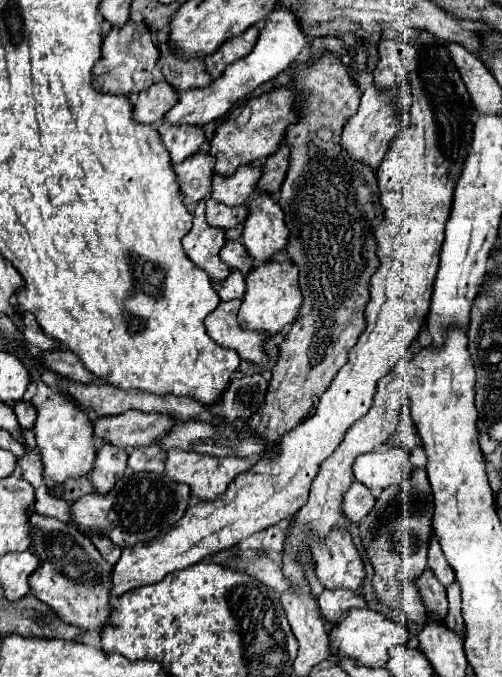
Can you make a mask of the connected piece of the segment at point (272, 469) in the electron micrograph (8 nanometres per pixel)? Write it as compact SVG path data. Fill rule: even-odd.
M420 30L416 38L400 40L400 38L386 38L380 36L378 40L378 64L374 68L374 86L378 90L390 90L398 88L400 84L410 84L412 88L412 106L408 112L396 112L398 120L404 120L408 114L406 126L400 130L400 134L392 140L376 176L378 176L378 186L380 186L380 202L384 208L384 222L376 230L376 240L378 240L378 258L380 258L380 268L374 272L370 280L370 302L366 306L366 330L358 338L356 346L350 350L348 362L340 368L340 372L334 376L332 384L328 390L320 396L320 404L316 408L316 414L292 432L288 432L282 438L280 454L276 458L268 458L268 454L262 454L262 458L250 468L246 476L240 476L230 484L226 490L226 496L222 500L212 500L212 502L194 502L186 514L182 516L180 522L174 526L166 528L160 532L156 538L150 542L138 542L130 548L122 550L120 560L112 568L112 590L110 596L118 598L124 592L160 582L166 574L174 570L182 570L186 566L192 566L206 558L208 554L226 550L236 546L240 540L266 530L274 524L278 524L284 518L292 518L294 512L298 512L310 492L310 484L318 472L320 462L324 462L336 446L342 442L342 436L350 424L354 424L360 416L364 416L372 404L374 388L376 382L396 366L398 358L406 348L410 346L410 340L414 340L414 334L418 334L418 328L424 324L426 312L430 308L430 296L432 296L432 284L434 276L438 270L438 254L444 242L444 228L450 216L452 208L452 196L454 196L454 186L456 180L460 178L462 164L468 156L470 142L472 142L472 130L476 122L476 112L472 110L468 90L462 82L462 76L450 56L448 42L436 38L430 32Z

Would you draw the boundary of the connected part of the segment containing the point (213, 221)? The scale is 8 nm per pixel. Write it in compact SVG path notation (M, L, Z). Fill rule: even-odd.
M208 198L206 200L206 222L210 226L216 226L216 228L234 228L236 224L244 222L246 218L246 206L238 206L238 208L230 208L230 206L224 206L224 204L218 204L216 200Z

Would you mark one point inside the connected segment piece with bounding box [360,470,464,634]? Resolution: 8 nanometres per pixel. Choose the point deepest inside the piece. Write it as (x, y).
(398, 551)

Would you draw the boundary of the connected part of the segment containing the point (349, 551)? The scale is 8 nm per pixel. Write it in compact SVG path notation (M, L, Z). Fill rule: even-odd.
M334 528L334 532L326 536L326 544L322 544L322 548L314 548L314 562L316 576L324 588L350 588L356 594L362 592L362 580L366 572L348 532L342 534Z

